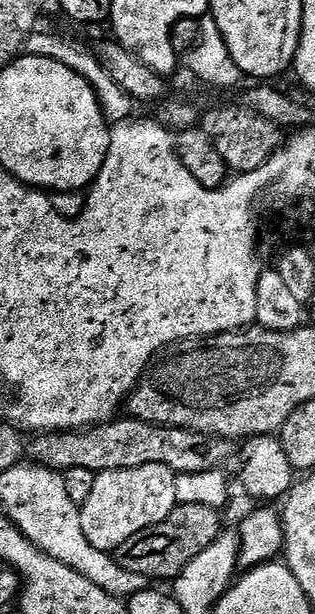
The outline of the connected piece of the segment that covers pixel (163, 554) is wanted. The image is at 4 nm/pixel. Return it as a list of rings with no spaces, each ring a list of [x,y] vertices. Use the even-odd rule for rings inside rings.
[[[178,504],[170,511],[168,518],[147,529],[140,530],[132,538],[128,538],[116,551],[116,559],[121,568],[132,574],[145,576],[147,581],[173,581],[196,554],[204,554],[212,542],[224,530],[219,509],[212,506],[198,506],[192,504]]]

